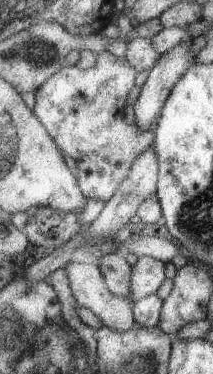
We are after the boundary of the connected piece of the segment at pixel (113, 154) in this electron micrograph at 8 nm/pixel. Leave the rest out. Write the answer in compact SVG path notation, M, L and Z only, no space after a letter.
M102 52L99 53L95 64L92 68L88 68L82 70L78 68L78 66L66 65L66 67L60 69L49 77L42 86L40 86L35 91L35 107L34 113L37 113L37 116L40 118L42 125L45 125L45 128L48 130L50 137L53 137L54 143L58 145L60 149L62 149L62 153L68 155L68 157L72 157L74 161L77 163L78 169L78 181L80 183L80 189L82 193L87 198L92 199L101 199L103 202L107 202L117 191L118 187L121 185L121 181L125 179L126 176L129 175L132 165L134 165L137 157L145 151L146 148L149 148L153 145L153 141L155 138L155 133L152 130L143 130L140 129L136 124L126 123L124 121L124 105L126 105L126 99L128 99L128 93L130 93L130 89L136 85L134 83L134 79L136 79L136 68L126 59L126 57L116 57L114 54L110 52Z

